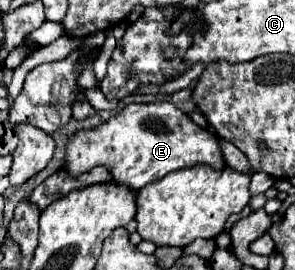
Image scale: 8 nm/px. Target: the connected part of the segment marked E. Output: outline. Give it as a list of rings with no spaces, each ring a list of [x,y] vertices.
[[[157,100],[151,104],[129,104],[99,128],[79,130],[67,144],[63,170],[83,174],[95,166],[105,166],[115,182],[141,190],[169,172],[191,168],[195,164],[207,164],[215,170],[223,170],[227,166],[217,134],[197,126],[171,102]]]

